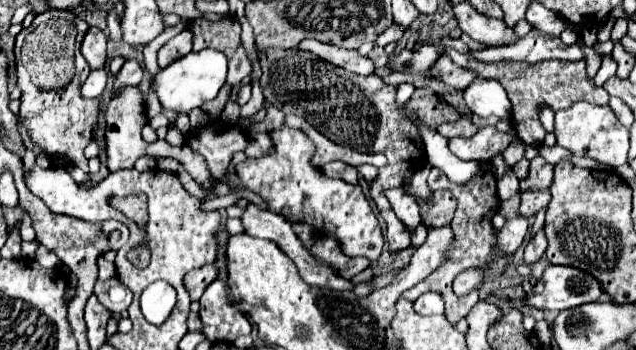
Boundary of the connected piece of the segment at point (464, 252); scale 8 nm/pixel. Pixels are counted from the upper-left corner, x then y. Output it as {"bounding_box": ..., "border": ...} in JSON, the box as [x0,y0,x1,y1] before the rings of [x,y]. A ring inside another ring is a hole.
{"bounding_box":[403,163,513,325],"border":[[[483,163],[481,165],[481,169],[479,169],[479,175],[475,175],[473,179],[469,179],[467,183],[453,183],[453,181],[449,181],[447,179],[447,175],[440,171],[439,169],[432,167],[430,170],[429,178],[429,187],[431,189],[449,189],[453,195],[455,195],[455,199],[457,199],[457,211],[455,211],[455,217],[453,217],[453,221],[451,221],[451,229],[453,229],[453,235],[455,235],[455,243],[451,245],[451,251],[447,251],[447,259],[437,267],[437,271],[433,271],[427,279],[423,279],[419,285],[415,285],[415,287],[411,287],[409,291],[405,291],[403,293],[403,297],[405,299],[411,299],[411,301],[415,301],[419,295],[423,295],[423,293],[427,293],[427,291],[435,291],[435,293],[439,293],[441,297],[443,297],[443,301],[445,301],[445,317],[447,317],[447,321],[451,323],[451,325],[457,325],[457,321],[459,319],[463,319],[469,311],[471,311],[471,307],[479,301],[479,289],[483,287],[483,283],[485,281],[493,281],[495,277],[499,277],[499,275],[503,275],[505,273],[505,269],[511,265],[511,261],[513,261],[513,257],[511,255],[497,255],[495,257],[495,261],[489,261],[491,259],[491,255],[495,253],[495,247],[497,247],[497,233],[499,233],[499,229],[497,227],[493,227],[493,215],[497,213],[497,207],[499,207],[499,195],[497,195],[497,179],[495,179],[495,171],[493,171],[493,167],[491,167],[491,163]],[[471,267],[479,267],[479,269],[483,269],[483,283],[477,287],[477,289],[473,289],[469,295],[465,295],[465,297],[457,297],[455,293],[453,293],[453,279],[461,273],[461,271],[465,271],[465,269],[471,269]]]}

